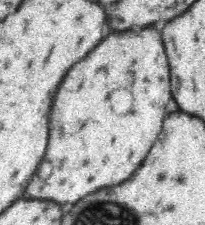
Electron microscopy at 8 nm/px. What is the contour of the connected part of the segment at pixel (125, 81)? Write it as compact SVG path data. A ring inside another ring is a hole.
M156 29L108 35L60 83L49 115L50 141L26 197L74 205L90 193L130 179L162 129L168 101L170 69L162 35Z

